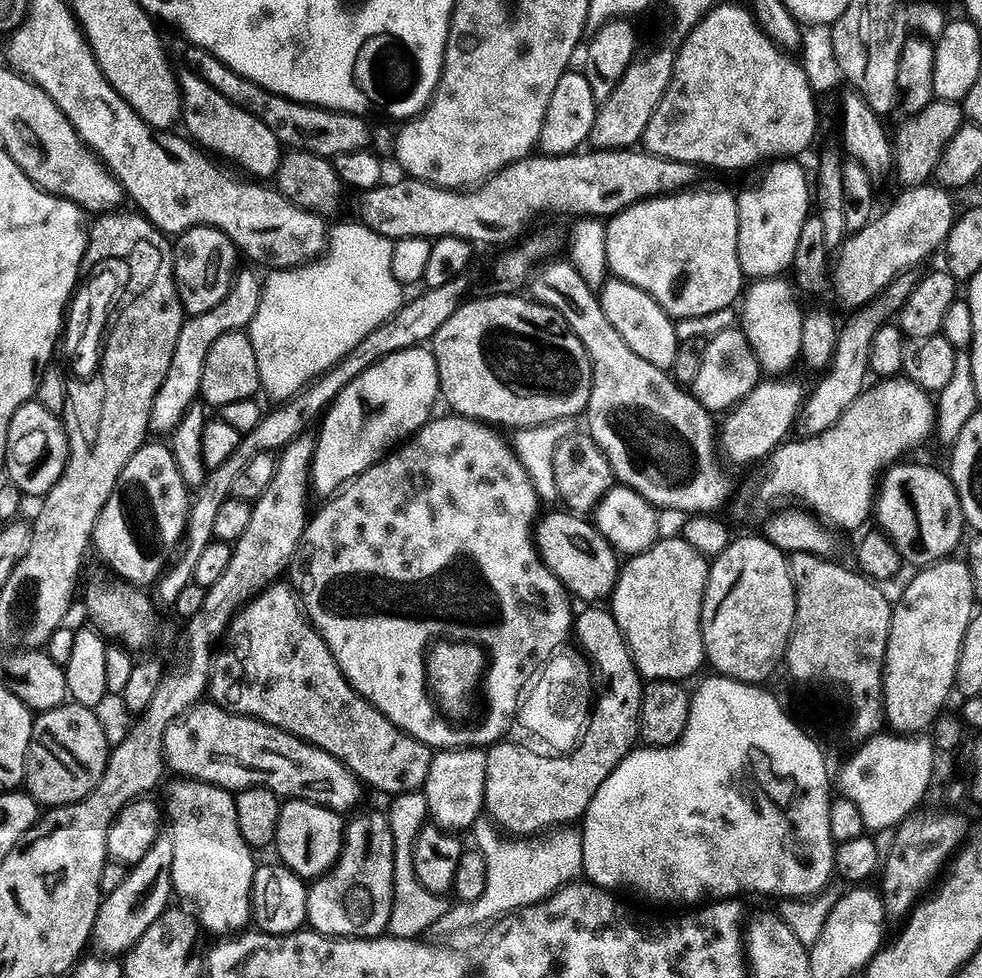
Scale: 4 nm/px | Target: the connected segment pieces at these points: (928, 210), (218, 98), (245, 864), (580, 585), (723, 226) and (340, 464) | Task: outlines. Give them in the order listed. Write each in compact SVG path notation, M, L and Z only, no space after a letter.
M929 182L918 188L904 188L901 196L888 208L885 216L877 215L868 227L855 233L851 238L845 239L844 247L839 249L840 261L834 264L834 288L840 295L842 303L847 304L851 310L859 310L866 304L872 303L877 296L881 296L892 283L900 276L911 273L912 268L919 266L923 260L928 260L936 251L943 249L948 243L948 235L956 225L958 211L952 201L953 193L949 189Z
M191 70L180 72L178 81L180 101L184 107L182 128L185 130L183 131L205 153L213 157L221 156L222 159L237 164L242 171L252 175L249 177L257 181L271 181L280 165L282 145L280 140L274 138L274 134L266 127L266 122L258 122L254 114L246 114L246 110L234 106L234 102L226 102L226 98L222 98L222 94L214 90L214 86L206 86L206 82L202 82L202 78L198 78Z
M180 778L175 781L177 784L172 784L168 788L168 808L166 804L166 816L172 819L171 835L176 841L178 849L178 862L172 871L172 891L177 897L180 896L185 900L187 907L198 917L198 923L205 933L213 932L216 938L228 938L233 934L240 934L249 927L250 921L253 919L252 915L252 887L256 881L256 870L258 861L255 860L254 850L246 842L246 838L242 838L242 830L238 830L238 810L236 809L236 798L233 793L226 788L219 788L213 784L204 784L201 780L190 780L187 778Z
M567 510L541 515L536 522L534 539L542 562L564 584L577 601L604 602L616 591L622 560L615 548L591 519Z
M702 187L643 200L606 224L609 273L650 294L677 322L716 316L733 307L746 288L738 262L737 193Z
M424 346L390 354L382 362L370 366L370 370L358 374L358 378L354 378L354 382L350 382L350 386L346 386L340 397L332 402L332 407L319 425L320 437L316 440L312 457L311 491L323 498L337 495L389 452L422 431L428 421L433 419L435 412L432 411L436 408L436 400L438 404L440 399L438 362L431 350Z

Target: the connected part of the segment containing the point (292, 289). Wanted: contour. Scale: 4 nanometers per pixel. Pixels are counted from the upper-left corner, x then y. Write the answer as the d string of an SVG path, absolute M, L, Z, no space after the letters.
M363 222L340 224L328 234L326 251L298 268L272 270L260 289L260 301L252 323L247 327L254 355L258 357L260 387L276 399L287 402L300 395L312 381L329 372L358 342L374 334L406 303L405 289L391 268L393 241L367 228Z

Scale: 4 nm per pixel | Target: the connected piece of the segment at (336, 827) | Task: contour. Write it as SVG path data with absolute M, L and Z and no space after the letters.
M301 800L287 801L281 807L280 821L278 822L278 834L276 835L275 851L280 851L279 859L284 867L289 868L295 876L299 876L305 882L319 881L320 877L328 875L332 867L340 860L344 849L344 833L346 831L346 820L341 813L332 812L322 806L314 806L310 802Z

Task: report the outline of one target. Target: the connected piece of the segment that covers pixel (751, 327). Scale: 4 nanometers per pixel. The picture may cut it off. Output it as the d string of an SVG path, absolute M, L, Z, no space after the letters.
M775 276L769 280L751 281L738 304L739 327L750 342L761 369L772 378L791 373L788 371L801 359L805 309L800 308L796 296L798 292L791 279Z

